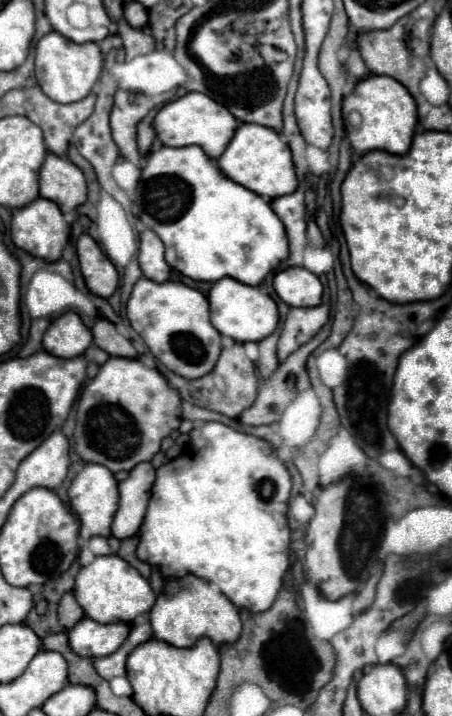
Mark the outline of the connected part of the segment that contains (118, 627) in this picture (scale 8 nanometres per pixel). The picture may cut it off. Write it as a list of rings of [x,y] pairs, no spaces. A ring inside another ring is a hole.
[[[83,618],[69,632],[69,646],[77,656],[101,658],[113,654],[129,634],[129,624],[99,624]]]

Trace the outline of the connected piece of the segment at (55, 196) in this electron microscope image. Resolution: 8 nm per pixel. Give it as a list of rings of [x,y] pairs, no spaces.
[[[47,154],[39,172],[39,196],[57,202],[61,212],[71,212],[87,200],[83,172],[67,156]]]

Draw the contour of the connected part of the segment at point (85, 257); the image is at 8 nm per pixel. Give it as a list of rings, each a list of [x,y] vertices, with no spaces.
[[[83,234],[77,240],[77,256],[87,288],[95,296],[109,298],[117,290],[119,274],[111,260],[101,252],[97,242],[89,234]]]

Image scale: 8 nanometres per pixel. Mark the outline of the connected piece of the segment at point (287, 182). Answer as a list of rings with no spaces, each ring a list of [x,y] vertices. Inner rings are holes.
[[[241,124],[235,130],[225,152],[217,158],[217,166],[229,180],[245,186],[247,190],[259,194],[261,198],[273,200],[277,196],[291,194],[297,188],[289,146],[281,140],[277,132],[261,124]]]

